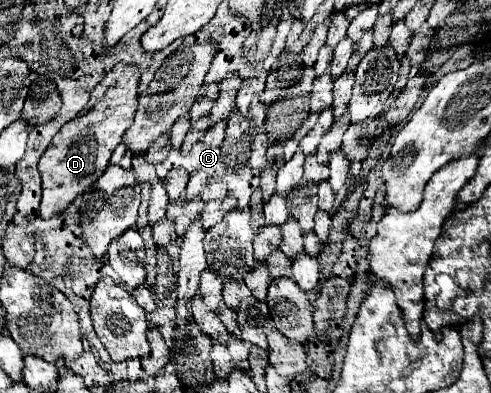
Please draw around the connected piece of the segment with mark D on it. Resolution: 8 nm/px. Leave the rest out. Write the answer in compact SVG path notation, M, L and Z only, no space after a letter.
M118 63L108 71L104 79L128 79L126 93L124 93L124 87L120 87L120 83L116 81L116 85L104 93L104 99L100 99L92 109L84 111L76 119L68 121L52 137L48 149L38 161L38 171L42 175L42 201L40 201L42 219L52 219L54 215L64 213L68 205L104 173L110 161L110 155L114 153L124 131L132 123L132 117L138 105L140 69L136 65Z

